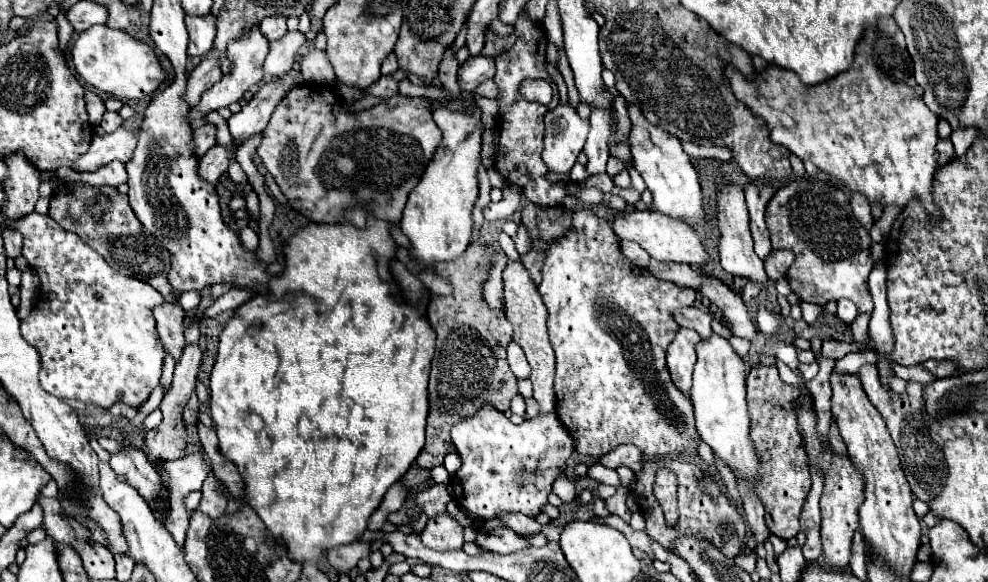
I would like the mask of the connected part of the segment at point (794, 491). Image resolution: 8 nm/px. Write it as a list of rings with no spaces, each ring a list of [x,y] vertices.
[[[756,365],[748,371],[748,413],[750,439],[762,457],[762,481],[758,481],[758,497],[766,509],[768,529],[780,539],[792,539],[800,531],[800,511],[810,491],[810,459],[802,449],[802,435],[798,433],[798,417],[794,417],[794,397],[798,389],[786,385],[774,365]]]

